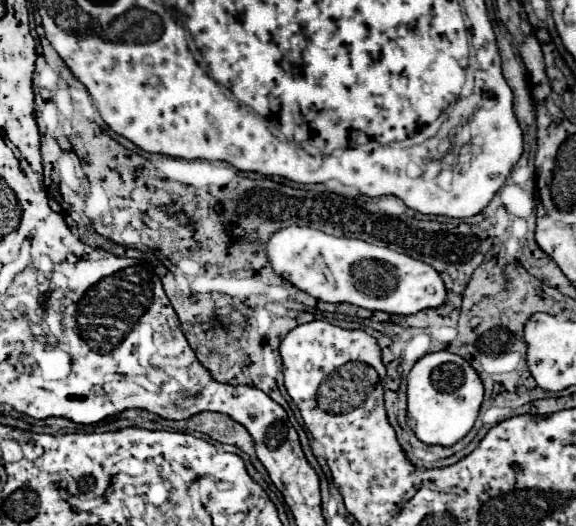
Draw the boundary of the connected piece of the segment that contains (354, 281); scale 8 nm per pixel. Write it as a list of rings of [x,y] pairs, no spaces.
[[[290,226],[270,238],[268,258],[278,276],[324,302],[348,302],[368,310],[404,316],[438,308],[446,302],[446,286],[432,266],[364,240],[336,238],[320,230]]]

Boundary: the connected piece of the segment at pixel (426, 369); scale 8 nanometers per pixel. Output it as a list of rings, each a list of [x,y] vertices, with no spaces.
[[[448,350],[422,356],[408,374],[408,414],[416,420],[414,432],[426,444],[452,446],[474,426],[484,398],[484,384],[470,362]]]

